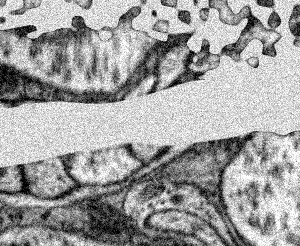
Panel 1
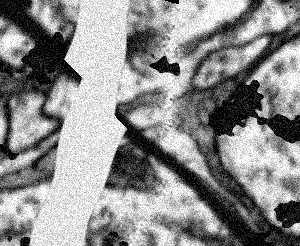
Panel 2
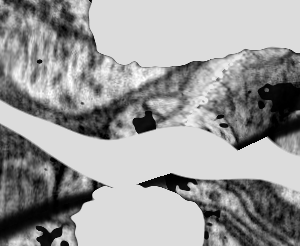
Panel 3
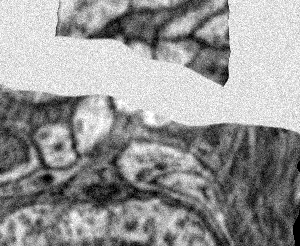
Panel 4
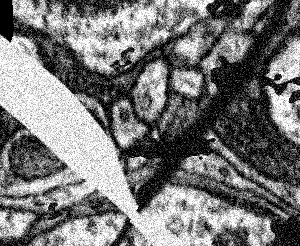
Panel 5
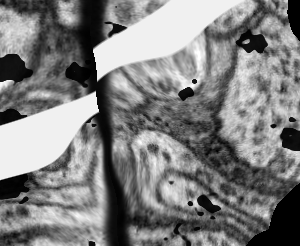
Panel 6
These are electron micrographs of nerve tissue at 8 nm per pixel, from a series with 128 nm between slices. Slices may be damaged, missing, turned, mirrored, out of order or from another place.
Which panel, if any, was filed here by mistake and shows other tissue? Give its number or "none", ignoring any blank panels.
none

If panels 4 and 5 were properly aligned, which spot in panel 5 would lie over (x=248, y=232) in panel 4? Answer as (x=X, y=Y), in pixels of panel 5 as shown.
(x=272, y=169)

